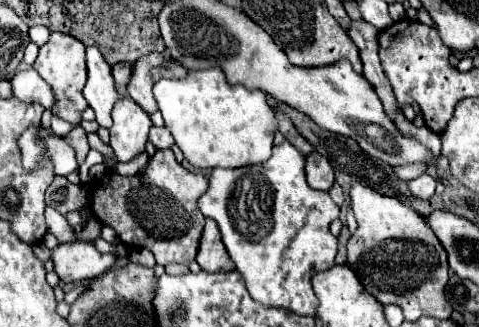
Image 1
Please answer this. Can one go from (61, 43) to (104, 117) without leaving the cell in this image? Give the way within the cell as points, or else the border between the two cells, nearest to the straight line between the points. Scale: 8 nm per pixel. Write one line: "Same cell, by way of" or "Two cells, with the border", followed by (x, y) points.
Two cells, with the border (86, 47), (86, 71), (88, 71), (88, 78), (82, 93), (85, 97), (85, 100), (87, 101), (88, 107)

